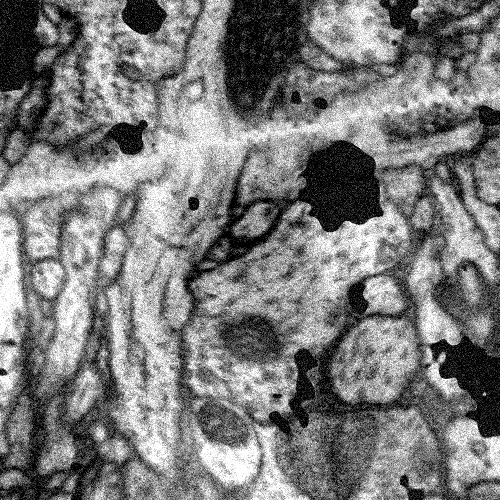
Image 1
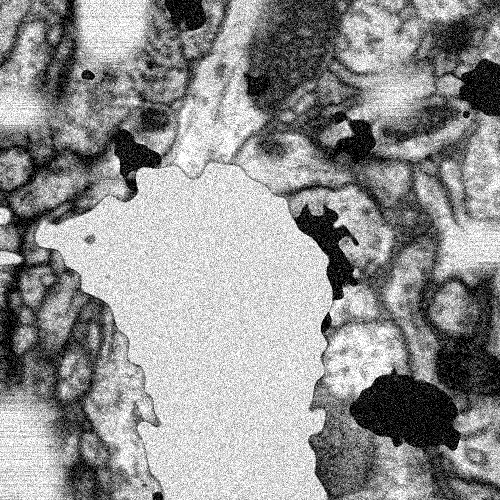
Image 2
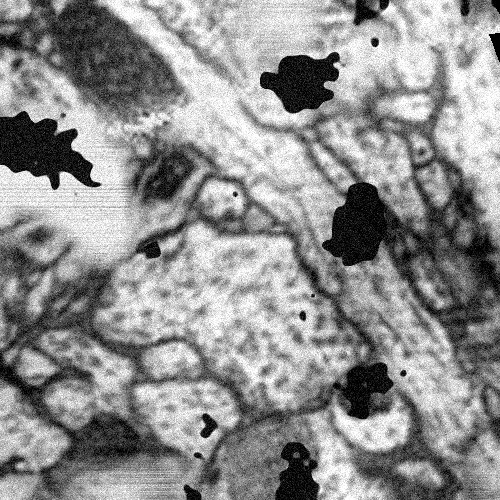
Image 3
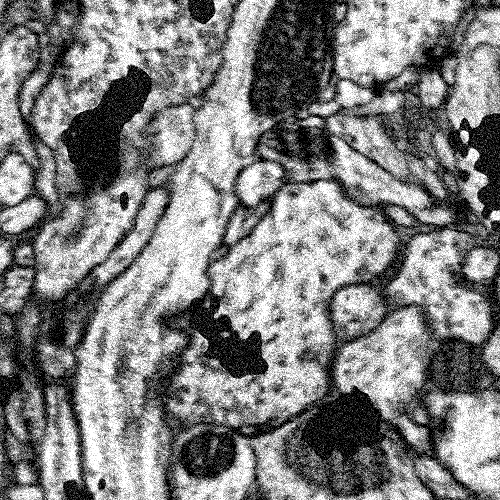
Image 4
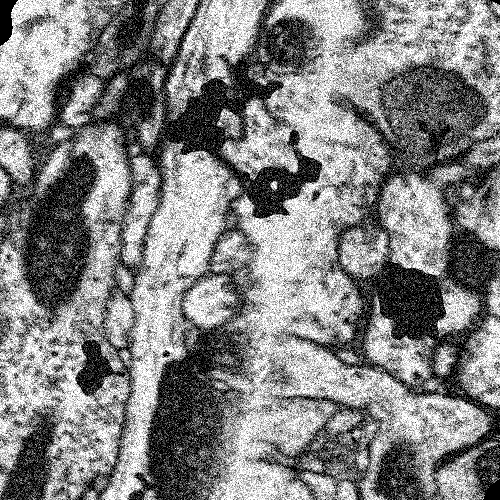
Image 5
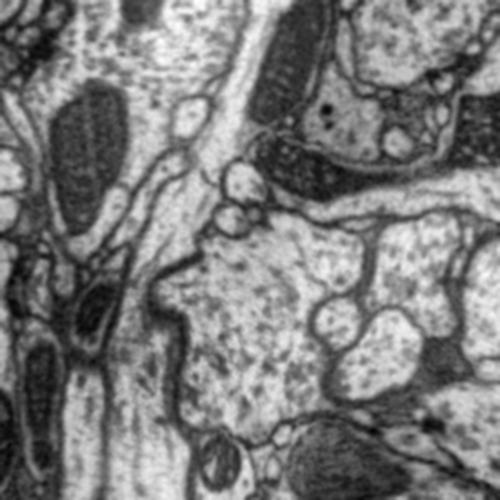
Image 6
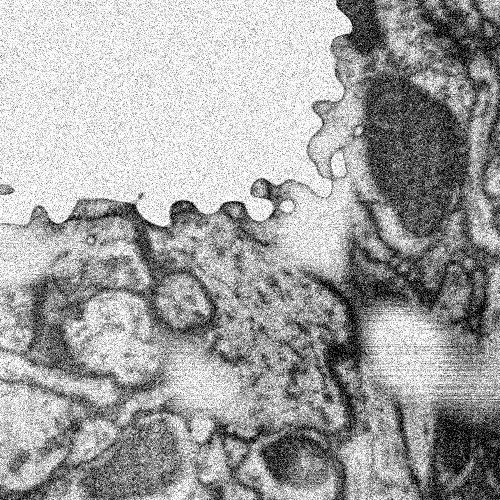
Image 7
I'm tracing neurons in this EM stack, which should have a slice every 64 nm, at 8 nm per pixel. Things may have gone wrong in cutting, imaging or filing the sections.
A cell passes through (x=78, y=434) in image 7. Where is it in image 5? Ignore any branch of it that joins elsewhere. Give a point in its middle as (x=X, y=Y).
(x=485, y=155)

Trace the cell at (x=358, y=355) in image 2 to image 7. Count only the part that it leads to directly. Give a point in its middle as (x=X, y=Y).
(x=110, y=331)

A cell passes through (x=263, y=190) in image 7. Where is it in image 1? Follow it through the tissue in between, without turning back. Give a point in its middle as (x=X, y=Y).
(x=251, y=227)

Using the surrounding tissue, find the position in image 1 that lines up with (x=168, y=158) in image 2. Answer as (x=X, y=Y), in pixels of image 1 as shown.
(x=170, y=182)

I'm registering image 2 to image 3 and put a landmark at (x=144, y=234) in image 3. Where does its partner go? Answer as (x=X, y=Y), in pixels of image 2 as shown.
(x=318, y=180)

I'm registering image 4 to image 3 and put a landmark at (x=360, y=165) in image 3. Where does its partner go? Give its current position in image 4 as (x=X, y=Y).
(x=104, y=239)

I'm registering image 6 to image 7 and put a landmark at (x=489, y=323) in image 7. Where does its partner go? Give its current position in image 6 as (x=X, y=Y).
(x=1, y=320)

